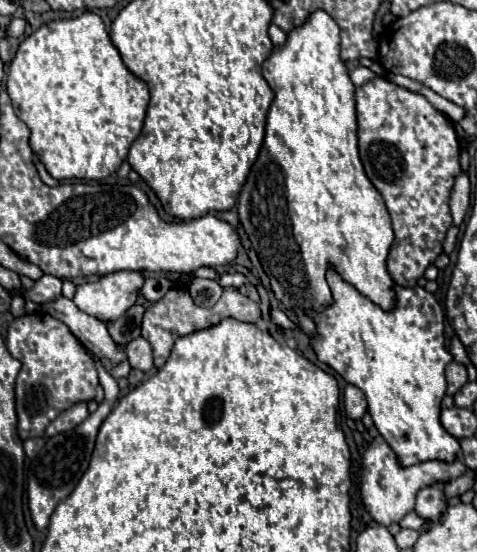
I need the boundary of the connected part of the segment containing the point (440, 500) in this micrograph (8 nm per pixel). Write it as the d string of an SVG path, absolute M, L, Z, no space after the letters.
M436 483L432 487L426 487L416 497L416 511L418 511L420 517L426 519L426 523L434 521L434 519L440 519L444 507L446 507L444 483Z

